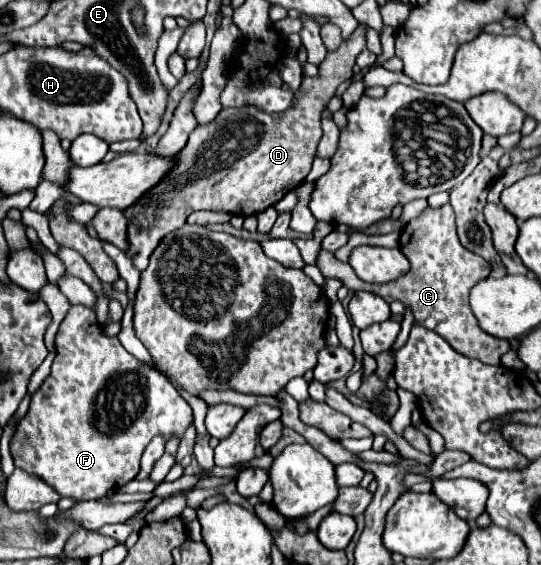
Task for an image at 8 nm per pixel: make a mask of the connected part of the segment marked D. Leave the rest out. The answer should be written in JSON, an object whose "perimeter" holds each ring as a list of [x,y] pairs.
{"perimeter":[[[361,23],[337,51],[327,55],[317,79],[303,77],[299,91],[295,91],[295,103],[287,111],[269,115],[255,107],[223,109],[213,123],[201,125],[189,135],[173,173],[125,211],[131,243],[127,257],[139,271],[147,269],[155,245],[179,229],[191,211],[223,211],[241,217],[257,215],[305,181],[321,139],[319,117],[337,87],[353,77],[355,57],[365,49],[365,33],[367,25]]]}

